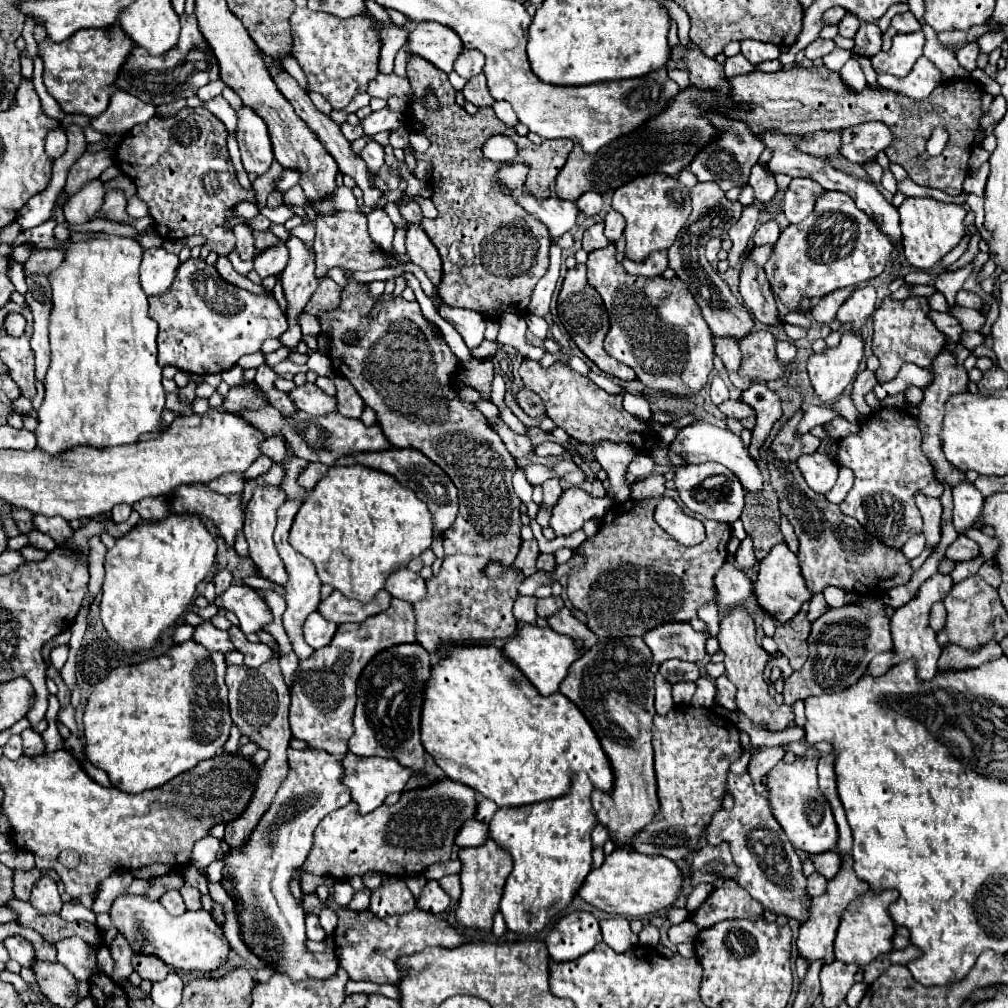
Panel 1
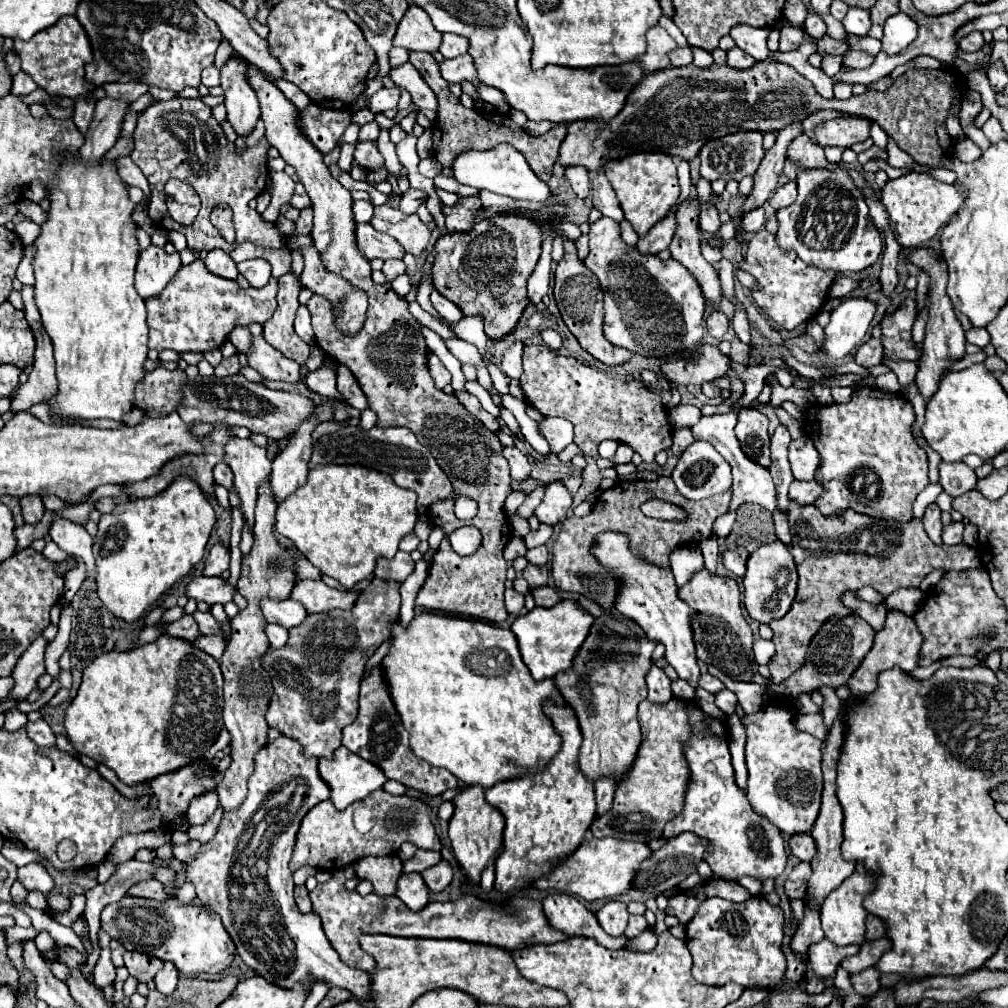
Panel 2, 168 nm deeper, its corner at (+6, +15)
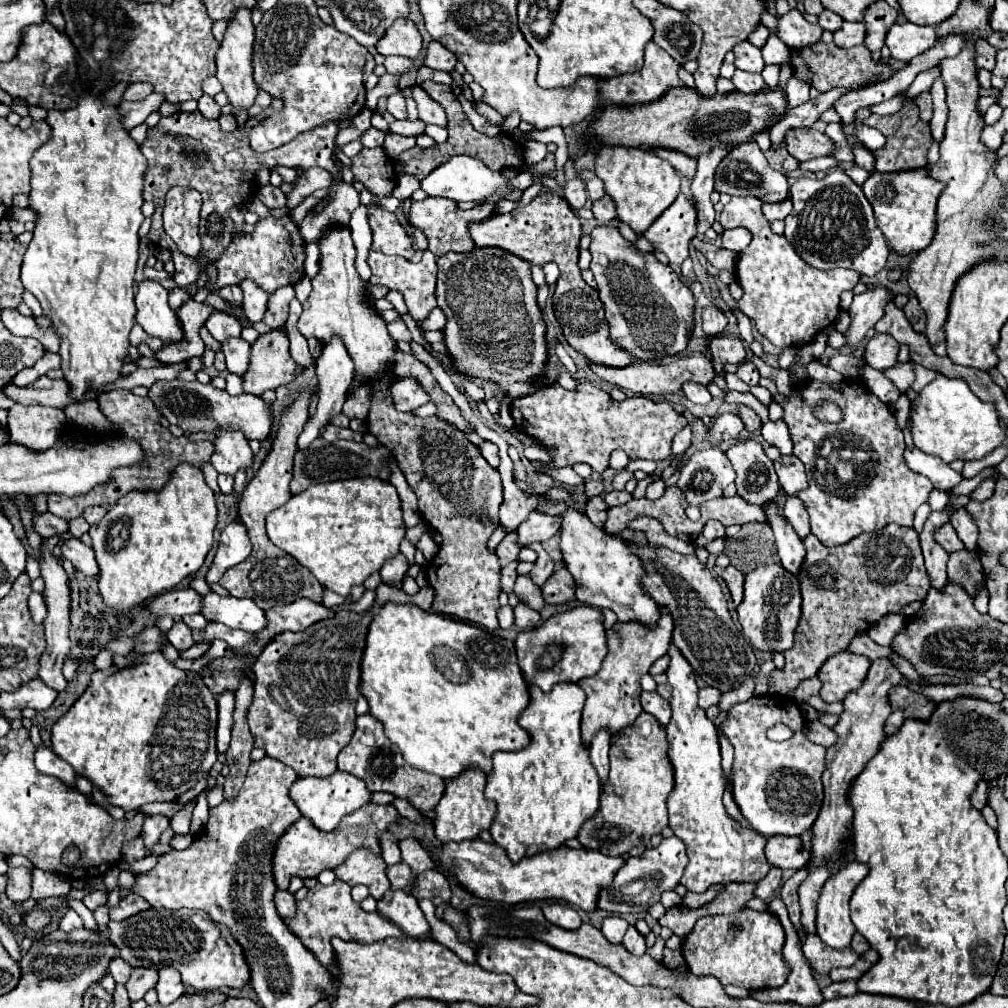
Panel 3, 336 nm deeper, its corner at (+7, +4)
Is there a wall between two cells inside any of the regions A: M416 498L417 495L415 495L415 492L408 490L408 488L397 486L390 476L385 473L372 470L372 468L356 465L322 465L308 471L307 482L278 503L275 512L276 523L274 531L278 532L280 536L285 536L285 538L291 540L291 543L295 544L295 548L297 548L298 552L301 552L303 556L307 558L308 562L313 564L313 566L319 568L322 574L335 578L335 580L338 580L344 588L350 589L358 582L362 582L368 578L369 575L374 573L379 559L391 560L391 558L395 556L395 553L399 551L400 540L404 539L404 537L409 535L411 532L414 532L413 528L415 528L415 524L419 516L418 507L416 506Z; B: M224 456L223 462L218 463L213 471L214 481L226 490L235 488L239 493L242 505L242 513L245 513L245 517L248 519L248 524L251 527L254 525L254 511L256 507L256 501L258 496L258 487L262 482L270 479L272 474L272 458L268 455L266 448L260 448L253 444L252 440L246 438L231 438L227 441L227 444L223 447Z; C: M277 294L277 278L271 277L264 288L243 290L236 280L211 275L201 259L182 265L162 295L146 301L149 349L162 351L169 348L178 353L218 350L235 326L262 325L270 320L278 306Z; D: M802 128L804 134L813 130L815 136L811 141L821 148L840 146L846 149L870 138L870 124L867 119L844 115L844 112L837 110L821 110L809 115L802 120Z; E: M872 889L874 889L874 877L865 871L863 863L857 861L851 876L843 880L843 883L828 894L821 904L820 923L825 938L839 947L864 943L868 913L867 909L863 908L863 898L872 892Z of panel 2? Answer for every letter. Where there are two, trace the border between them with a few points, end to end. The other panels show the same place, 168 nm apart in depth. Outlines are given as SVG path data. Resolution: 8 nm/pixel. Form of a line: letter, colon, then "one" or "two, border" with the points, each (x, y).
A: one
B: two, border (224, 460), (231, 470), (234, 487)
C: one
D: two, border (843, 115), (824, 120), (812, 129)
E: one

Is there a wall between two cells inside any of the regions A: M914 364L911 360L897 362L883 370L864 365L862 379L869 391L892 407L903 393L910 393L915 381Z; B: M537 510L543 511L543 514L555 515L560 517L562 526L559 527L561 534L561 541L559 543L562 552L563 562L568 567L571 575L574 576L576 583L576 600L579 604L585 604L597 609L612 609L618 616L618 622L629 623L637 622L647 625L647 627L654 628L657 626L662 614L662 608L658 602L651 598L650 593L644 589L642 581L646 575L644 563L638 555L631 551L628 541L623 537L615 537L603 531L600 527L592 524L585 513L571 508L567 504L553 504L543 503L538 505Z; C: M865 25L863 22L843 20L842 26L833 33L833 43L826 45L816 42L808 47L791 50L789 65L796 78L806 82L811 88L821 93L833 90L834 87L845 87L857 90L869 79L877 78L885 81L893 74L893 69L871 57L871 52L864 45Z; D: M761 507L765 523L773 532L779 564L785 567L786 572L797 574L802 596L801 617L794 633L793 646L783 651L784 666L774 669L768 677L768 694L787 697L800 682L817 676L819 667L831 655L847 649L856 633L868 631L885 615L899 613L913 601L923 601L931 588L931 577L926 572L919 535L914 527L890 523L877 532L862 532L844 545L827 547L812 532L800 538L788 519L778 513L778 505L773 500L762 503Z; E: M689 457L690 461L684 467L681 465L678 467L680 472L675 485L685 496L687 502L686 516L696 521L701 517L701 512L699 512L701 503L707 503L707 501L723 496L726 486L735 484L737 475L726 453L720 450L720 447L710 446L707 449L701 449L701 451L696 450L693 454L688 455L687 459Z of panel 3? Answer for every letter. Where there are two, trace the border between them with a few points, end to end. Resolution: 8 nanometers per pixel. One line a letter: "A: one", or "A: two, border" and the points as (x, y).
A: two, border (881, 370), (891, 382), (902, 393)
B: one
C: two, border (833, 44), (841, 48), (850, 48), (856, 44), (862, 44)
D: two, border (801, 538), (805, 555), (800, 563), (797, 574)
E: one

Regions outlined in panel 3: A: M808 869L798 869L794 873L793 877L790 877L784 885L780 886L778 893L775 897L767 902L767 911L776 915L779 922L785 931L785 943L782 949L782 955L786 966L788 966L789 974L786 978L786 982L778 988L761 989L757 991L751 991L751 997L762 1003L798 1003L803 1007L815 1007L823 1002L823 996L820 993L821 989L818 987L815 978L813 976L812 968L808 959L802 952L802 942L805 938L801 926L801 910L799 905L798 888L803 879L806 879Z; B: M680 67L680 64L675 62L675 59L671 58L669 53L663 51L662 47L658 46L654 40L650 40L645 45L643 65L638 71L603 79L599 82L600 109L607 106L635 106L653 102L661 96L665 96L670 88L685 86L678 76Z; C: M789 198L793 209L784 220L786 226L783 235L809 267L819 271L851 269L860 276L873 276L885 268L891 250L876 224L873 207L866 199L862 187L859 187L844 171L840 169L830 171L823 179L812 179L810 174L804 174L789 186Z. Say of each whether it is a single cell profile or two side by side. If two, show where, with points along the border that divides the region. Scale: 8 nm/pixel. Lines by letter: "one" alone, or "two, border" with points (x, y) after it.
A: two, border (777, 893), (786, 907), (790, 922), (802, 940)
B: one
C: one

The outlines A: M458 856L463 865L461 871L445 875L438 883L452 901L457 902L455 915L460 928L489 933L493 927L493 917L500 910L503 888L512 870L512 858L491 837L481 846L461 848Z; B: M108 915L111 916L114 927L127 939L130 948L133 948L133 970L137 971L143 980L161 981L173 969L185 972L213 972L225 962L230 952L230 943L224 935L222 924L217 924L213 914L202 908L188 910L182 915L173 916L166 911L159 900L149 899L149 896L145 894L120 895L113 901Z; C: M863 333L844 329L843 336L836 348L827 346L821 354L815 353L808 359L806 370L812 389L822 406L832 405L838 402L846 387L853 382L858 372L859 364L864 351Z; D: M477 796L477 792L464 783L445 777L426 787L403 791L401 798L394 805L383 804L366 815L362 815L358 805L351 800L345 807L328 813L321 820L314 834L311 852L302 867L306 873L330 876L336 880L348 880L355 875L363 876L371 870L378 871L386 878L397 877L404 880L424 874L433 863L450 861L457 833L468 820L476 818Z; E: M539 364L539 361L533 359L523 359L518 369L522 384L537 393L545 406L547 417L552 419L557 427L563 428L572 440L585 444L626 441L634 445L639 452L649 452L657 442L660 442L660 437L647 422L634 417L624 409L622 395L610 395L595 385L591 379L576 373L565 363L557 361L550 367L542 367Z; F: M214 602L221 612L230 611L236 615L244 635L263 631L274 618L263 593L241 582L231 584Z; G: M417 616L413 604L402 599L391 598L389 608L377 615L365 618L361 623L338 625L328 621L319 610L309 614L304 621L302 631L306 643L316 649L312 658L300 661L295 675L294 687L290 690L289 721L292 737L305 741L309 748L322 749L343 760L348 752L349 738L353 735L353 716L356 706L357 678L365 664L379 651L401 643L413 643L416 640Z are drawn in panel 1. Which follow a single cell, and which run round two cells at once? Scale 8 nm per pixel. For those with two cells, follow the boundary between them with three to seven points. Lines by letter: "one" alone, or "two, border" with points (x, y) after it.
A: two, border (458, 874), (461, 894), (457, 902)
B: two, border (134, 952), (155, 954), (172, 969)
C: one
D: one
E: one
F: one
G: two, border (339, 625), (331, 641), (325, 646), (316, 649)

